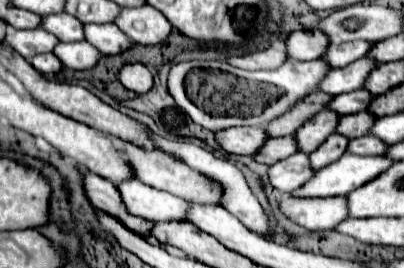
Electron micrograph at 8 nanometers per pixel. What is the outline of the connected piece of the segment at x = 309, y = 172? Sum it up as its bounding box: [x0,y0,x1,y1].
[268,153,316,193]

